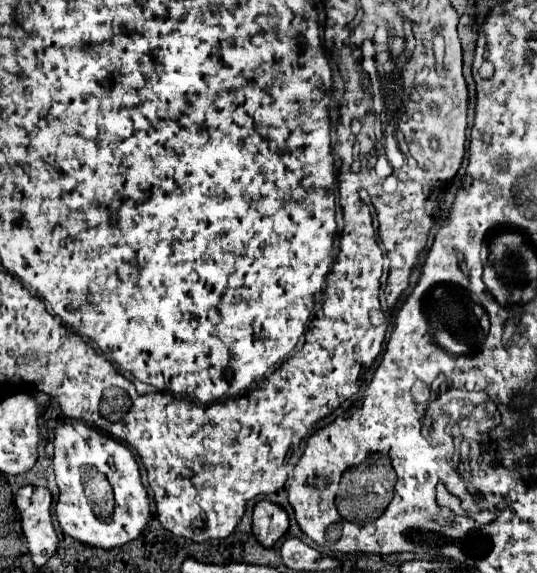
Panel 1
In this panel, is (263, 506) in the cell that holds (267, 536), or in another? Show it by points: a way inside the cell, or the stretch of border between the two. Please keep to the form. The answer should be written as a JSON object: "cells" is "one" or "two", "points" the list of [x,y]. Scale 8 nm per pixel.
{"cells":"one","points":[[257,521]]}

